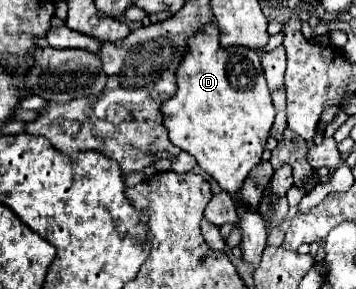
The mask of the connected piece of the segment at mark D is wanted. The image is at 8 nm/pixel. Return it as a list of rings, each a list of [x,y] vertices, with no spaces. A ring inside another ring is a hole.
[[[210,23],[190,41],[190,49],[178,67],[176,77],[178,91],[170,101],[166,101],[166,105],[162,105],[164,127],[168,129],[170,141],[190,153],[196,163],[236,201],[242,229],[240,249],[244,261],[256,269],[266,247],[268,231],[262,215],[242,203],[238,193],[248,173],[260,165],[274,123],[274,105],[258,53],[242,47],[222,49],[218,43],[218,27]]]

